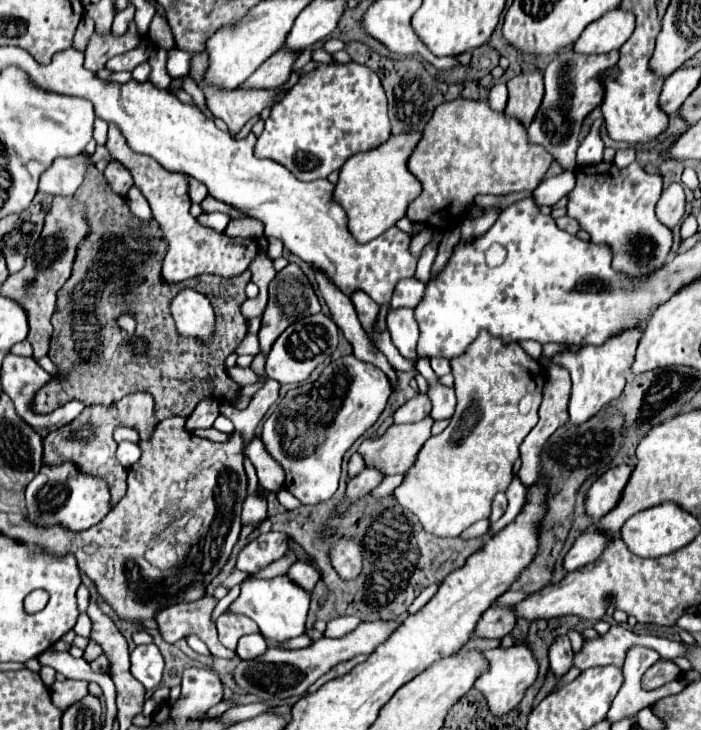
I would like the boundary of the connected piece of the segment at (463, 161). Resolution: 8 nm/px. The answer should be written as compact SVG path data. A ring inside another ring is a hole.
M455 99L443 103L435 109L429 125L423 131L423 139L415 147L409 157L409 171L421 181L422 192L409 204L405 217L411 223L425 223L429 229L449 231L457 227L465 209L477 195L507 195L513 191L533 191L545 177L549 165L553 163L553 155L547 153L541 145L529 143L527 129L523 123L515 121L515 117L505 111L493 111L487 101L473 99Z

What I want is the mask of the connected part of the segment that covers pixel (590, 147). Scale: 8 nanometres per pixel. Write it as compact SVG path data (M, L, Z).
M599 121L593 123L591 133L585 137L585 141L579 145L577 151L577 167L581 165L593 165L593 163L601 163L603 159L603 141L599 137Z

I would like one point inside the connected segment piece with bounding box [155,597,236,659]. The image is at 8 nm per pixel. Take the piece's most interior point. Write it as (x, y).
(179, 620)

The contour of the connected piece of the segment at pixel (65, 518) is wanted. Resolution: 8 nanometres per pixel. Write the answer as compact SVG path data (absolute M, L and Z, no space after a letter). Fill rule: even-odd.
M63 461L59 465L43 463L37 477L27 485L25 497L31 521L43 527L61 523L71 531L83 531L97 525L111 511L111 493L107 481L79 471L71 461Z

